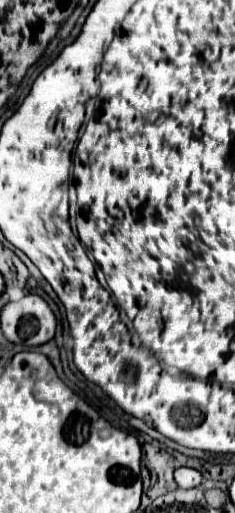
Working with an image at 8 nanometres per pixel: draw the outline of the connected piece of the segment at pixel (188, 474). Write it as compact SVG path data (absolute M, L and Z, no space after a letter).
M177 468L175 470L175 480L179 484L179 488L195 488L201 484L203 474L195 468Z

